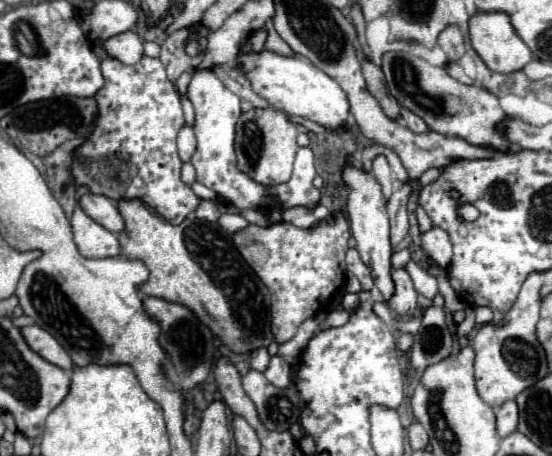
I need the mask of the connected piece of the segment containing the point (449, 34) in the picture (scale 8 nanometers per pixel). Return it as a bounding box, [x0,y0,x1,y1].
[437,25,465,61]

